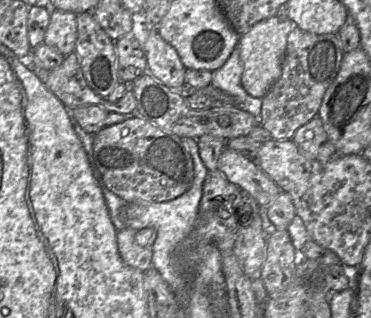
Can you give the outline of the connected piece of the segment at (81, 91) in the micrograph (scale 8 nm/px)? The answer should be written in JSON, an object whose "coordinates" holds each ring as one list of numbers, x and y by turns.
{"coordinates":[[76,52,64,57,60,66,53,70,44,70,30,64,31,54,26,59,33,73,69,110,80,106,97,105,107,112,131,113,136,100,131,90,126,90,123,96,112,103,97,95,87,84]]}

